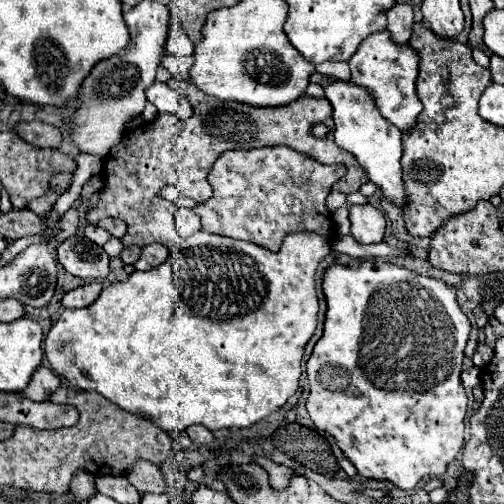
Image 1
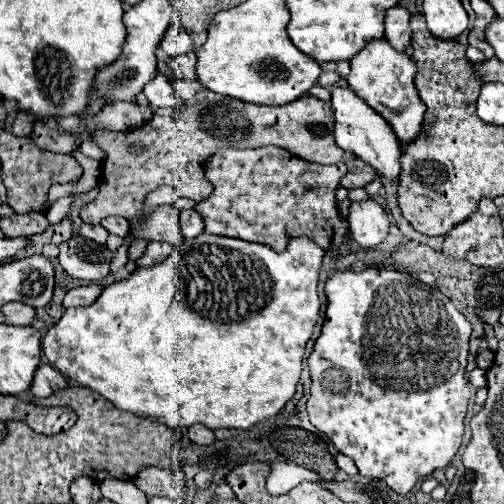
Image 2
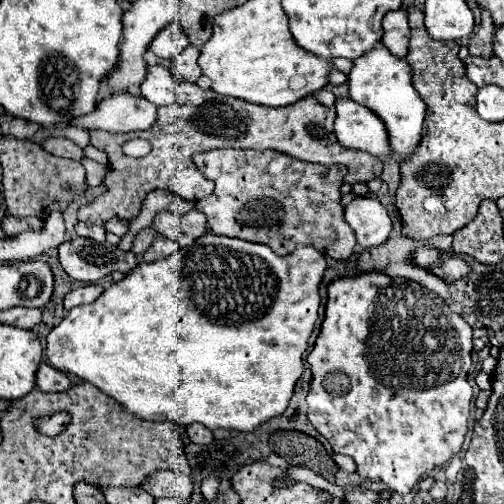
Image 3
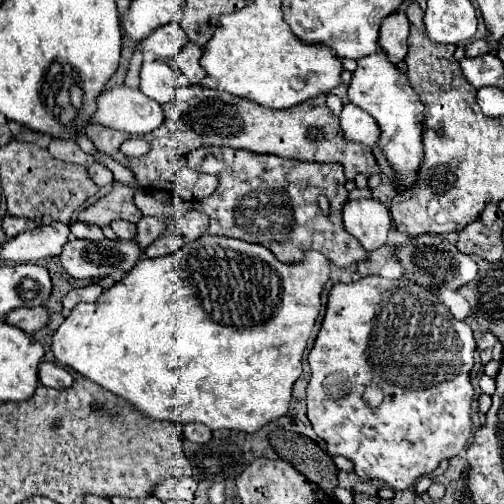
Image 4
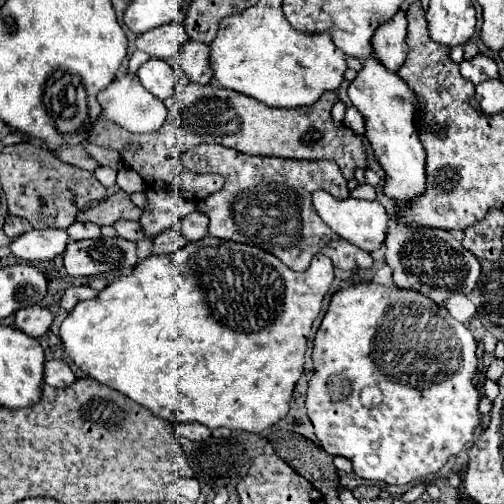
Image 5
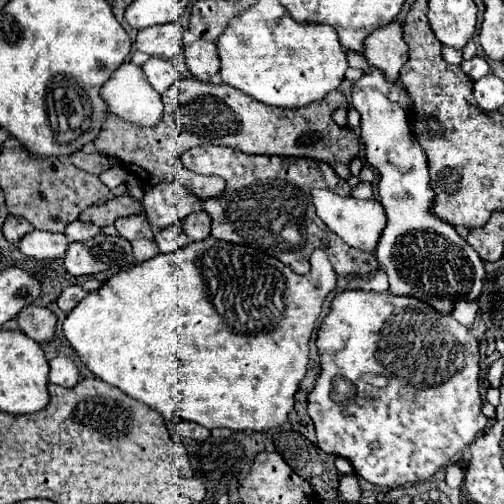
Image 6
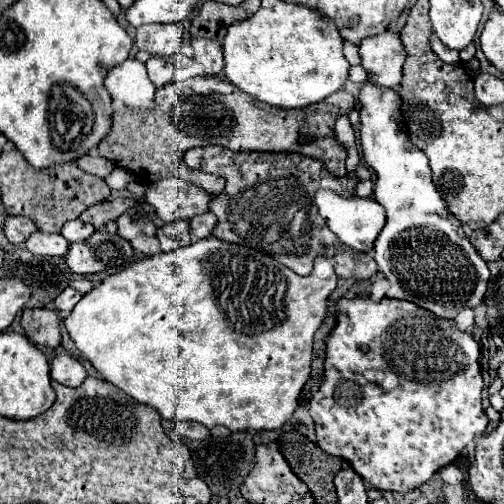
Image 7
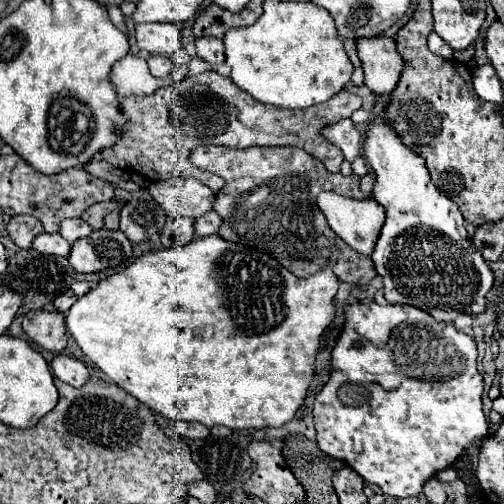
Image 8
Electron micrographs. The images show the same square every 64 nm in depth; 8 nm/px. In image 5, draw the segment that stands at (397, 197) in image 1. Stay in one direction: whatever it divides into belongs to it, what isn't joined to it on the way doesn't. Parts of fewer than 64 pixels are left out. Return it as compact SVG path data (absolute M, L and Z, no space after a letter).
M354 106L346 108L346 114L344 114L344 126L350 128L350 130L352 130L354 134L358 134L358 136L364 136L364 132L366 132L364 116L362 116Z

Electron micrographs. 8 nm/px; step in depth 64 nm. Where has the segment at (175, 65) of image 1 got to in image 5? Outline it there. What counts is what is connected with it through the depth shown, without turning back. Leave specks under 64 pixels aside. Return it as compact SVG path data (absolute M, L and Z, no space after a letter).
M188 42L178 52L180 66L190 82L210 84L212 70L208 68L208 46L202 42Z

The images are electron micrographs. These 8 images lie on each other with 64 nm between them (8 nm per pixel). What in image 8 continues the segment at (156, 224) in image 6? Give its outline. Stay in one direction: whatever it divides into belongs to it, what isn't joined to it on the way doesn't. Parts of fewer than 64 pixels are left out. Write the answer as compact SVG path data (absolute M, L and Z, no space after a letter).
M168 178L150 182L148 192L172 220L182 216L198 218L212 210L214 202L214 192L196 178Z

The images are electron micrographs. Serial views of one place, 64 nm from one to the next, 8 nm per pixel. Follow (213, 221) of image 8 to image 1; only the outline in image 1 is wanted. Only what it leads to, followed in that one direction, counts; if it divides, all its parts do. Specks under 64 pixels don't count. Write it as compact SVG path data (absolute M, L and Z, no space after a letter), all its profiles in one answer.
M178 206L176 222L178 222L178 232L180 232L182 238L188 238L188 236L192 236L194 232L200 230L200 218L194 214L194 210Z

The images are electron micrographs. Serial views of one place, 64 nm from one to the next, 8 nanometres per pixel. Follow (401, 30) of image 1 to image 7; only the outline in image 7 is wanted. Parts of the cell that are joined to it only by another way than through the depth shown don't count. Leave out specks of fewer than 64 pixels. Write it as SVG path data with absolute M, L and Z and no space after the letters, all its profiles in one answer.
M386 30L372 38L364 38L360 42L360 56L370 82L386 88L396 88L400 84L406 50L398 32Z

